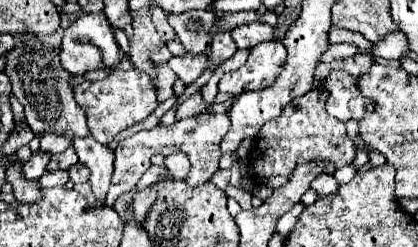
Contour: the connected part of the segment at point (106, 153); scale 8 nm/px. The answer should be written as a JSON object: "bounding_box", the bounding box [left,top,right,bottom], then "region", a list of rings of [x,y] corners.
{"bounding_box":[73,138,113,206],"region":[[[75,138],[73,148],[79,156],[79,162],[89,168],[89,186],[95,196],[95,206],[105,206],[107,188],[113,174],[113,152],[99,144],[95,138]]]}

